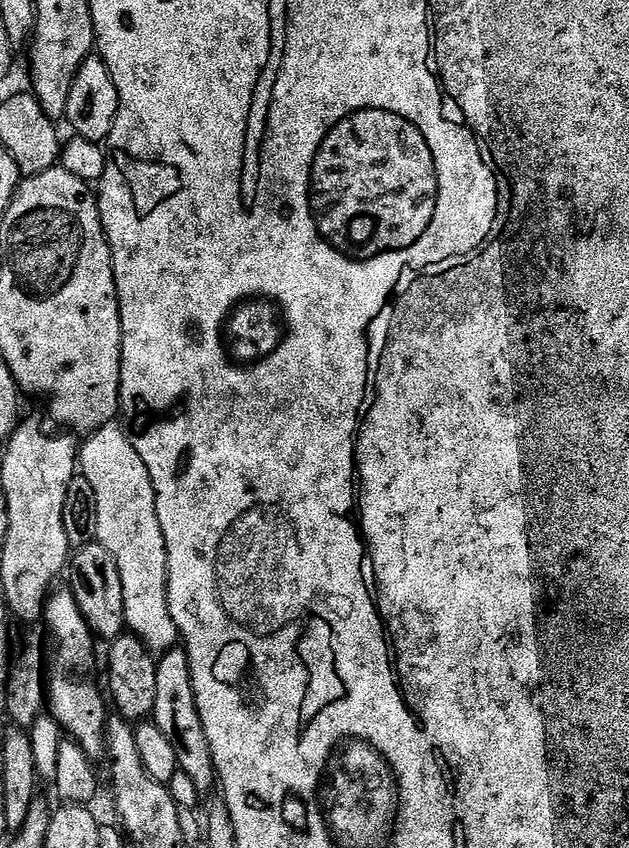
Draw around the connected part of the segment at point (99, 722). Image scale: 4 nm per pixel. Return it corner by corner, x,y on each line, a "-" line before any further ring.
67,587
59,588
45,600
42,617
42,624
48,627
48,636
52,639
52,648
50,644
46,656
46,708
51,719
82,746
87,756
99,758
106,752
105,732
110,712
104,709
104,696
96,681
97,641
74,594

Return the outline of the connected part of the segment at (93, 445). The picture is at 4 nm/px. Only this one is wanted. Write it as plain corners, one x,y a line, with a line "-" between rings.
119,423
104,424
87,437
85,444
78,448
78,468
90,482
91,499
96,510
96,540
114,558
118,574
122,578
122,602
124,603
124,622
127,631
135,639
141,640
149,652
163,654
178,644
178,633
174,618
170,618
168,605
168,555
166,538
162,538
162,526
156,513
156,495
146,470
146,462
138,458
138,450
128,441
128,433

